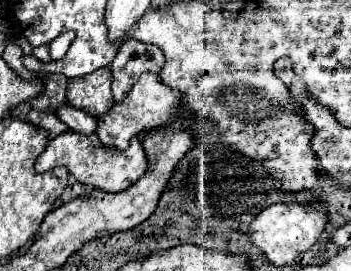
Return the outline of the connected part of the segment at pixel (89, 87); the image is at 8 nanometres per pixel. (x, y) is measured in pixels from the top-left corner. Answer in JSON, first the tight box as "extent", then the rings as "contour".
{"extent":[66,67,114,117],"contour":[[[108,67],[96,69],[86,77],[68,79],[66,99],[74,107],[90,113],[92,117],[100,117],[114,105],[110,83],[112,83],[112,73]]]}

